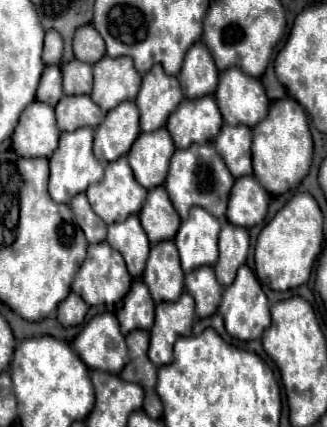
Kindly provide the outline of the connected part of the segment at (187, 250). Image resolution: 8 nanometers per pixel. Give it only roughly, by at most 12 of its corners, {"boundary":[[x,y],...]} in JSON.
{"boundary":[[195,206],[175,244],[191,272],[217,262],[221,222]]}

